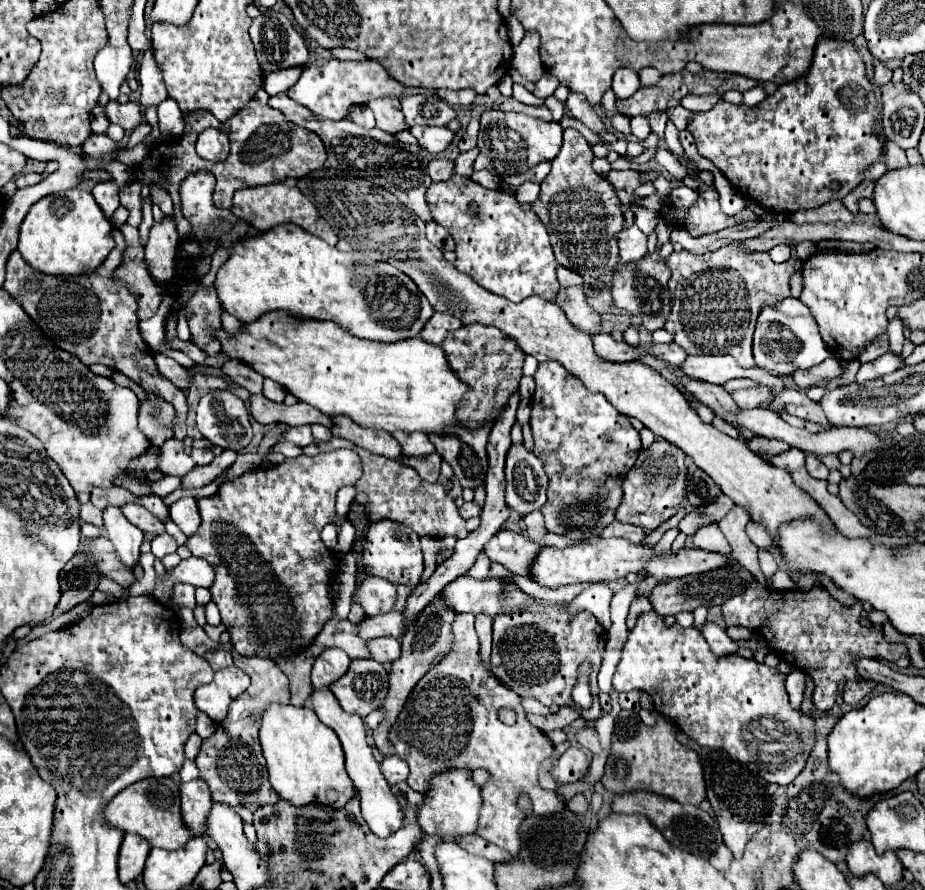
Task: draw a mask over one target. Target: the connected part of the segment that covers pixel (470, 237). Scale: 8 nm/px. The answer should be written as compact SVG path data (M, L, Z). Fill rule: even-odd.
M458 174L448 178L448 182L432 182L426 190L426 202L434 222L444 226L456 242L458 258L454 266L482 288L512 302L520 302L532 294L544 300L556 296L560 290L556 278L558 262L554 260L548 232L530 204L518 202L514 194L502 188L490 190Z

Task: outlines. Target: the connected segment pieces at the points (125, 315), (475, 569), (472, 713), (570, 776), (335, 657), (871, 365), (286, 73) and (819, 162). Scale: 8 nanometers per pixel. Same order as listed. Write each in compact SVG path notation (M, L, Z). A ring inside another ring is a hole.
M112 230L114 236L114 250L108 254L108 258L92 272L82 276L48 276L34 268L30 268L18 250L14 250L6 264L6 280L4 290L24 308L24 312L42 328L42 332L56 342L62 350L78 356L86 366L92 364L104 364L112 370L118 370L138 382L146 392L156 392L164 400L172 402L178 418L174 424L174 438L168 440L160 450L162 458L158 464L158 470L172 476L186 476L196 462L190 454L184 450L184 438L186 438L186 396L180 388L176 388L168 378L164 378L152 360L150 346L142 340L138 332L138 318L136 318L136 298L128 294L126 286L122 282L112 280L114 266L122 262L124 252L124 238L120 232Z
M482 552L482 554L478 556L478 560L476 560L476 564L472 566L472 576L476 576L476 578L484 578L484 576L488 576L488 572L490 572L490 564L492 564L492 560L488 560L486 554Z
M458 614L452 630L452 652L414 686L398 720L390 728L390 742L396 754L410 766L408 786L422 794L428 794L430 780L446 770L486 768L490 780L482 788L484 806L480 812L478 834L516 856L522 848L520 824L526 818L516 806L516 796L520 792L526 792L532 798L536 816L562 812L566 808L556 790L544 790L538 782L538 766L552 756L554 744L526 720L520 696L502 686L484 668L478 654L480 646L474 632L474 616ZM502 708L510 708L518 714L516 724L508 726L500 722L498 712Z
M568 748L560 756L560 760L554 764L552 776L554 776L556 782L570 784L570 782L582 780L588 772L588 766L590 766L590 760L580 748Z
M340 648L324 650L312 666L312 688L324 688L346 674L350 666L350 656Z
M886 352L884 356L862 364L858 374L856 374L856 382L868 382L868 380L874 380L874 378L880 378L884 374L890 374L890 372L902 368L902 366L904 366L904 358L900 354Z
M286 68L286 70L280 70L280 72L270 72L270 74L264 76L264 90L270 96L286 92L290 86L296 84L300 74L302 74L302 68Z
M820 38L814 48L812 66L806 74L794 82L782 84L772 96L752 108L718 100L712 110L694 112L686 130L694 136L700 156L708 158L744 198L760 204L768 212L782 214L800 208L816 208L830 200L842 200L860 184L864 168L874 164L882 152L882 140L874 132L874 116L876 100L864 76L864 62L854 44Z

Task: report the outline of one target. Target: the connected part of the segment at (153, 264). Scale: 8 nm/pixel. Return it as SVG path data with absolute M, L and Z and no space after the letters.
M164 216L160 222L154 222L146 242L146 264L150 268L152 278L156 284L164 284L174 276L174 256L178 246L178 232L176 232L176 218Z

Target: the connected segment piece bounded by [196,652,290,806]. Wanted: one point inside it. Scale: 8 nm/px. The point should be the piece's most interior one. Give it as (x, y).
(231, 761)

